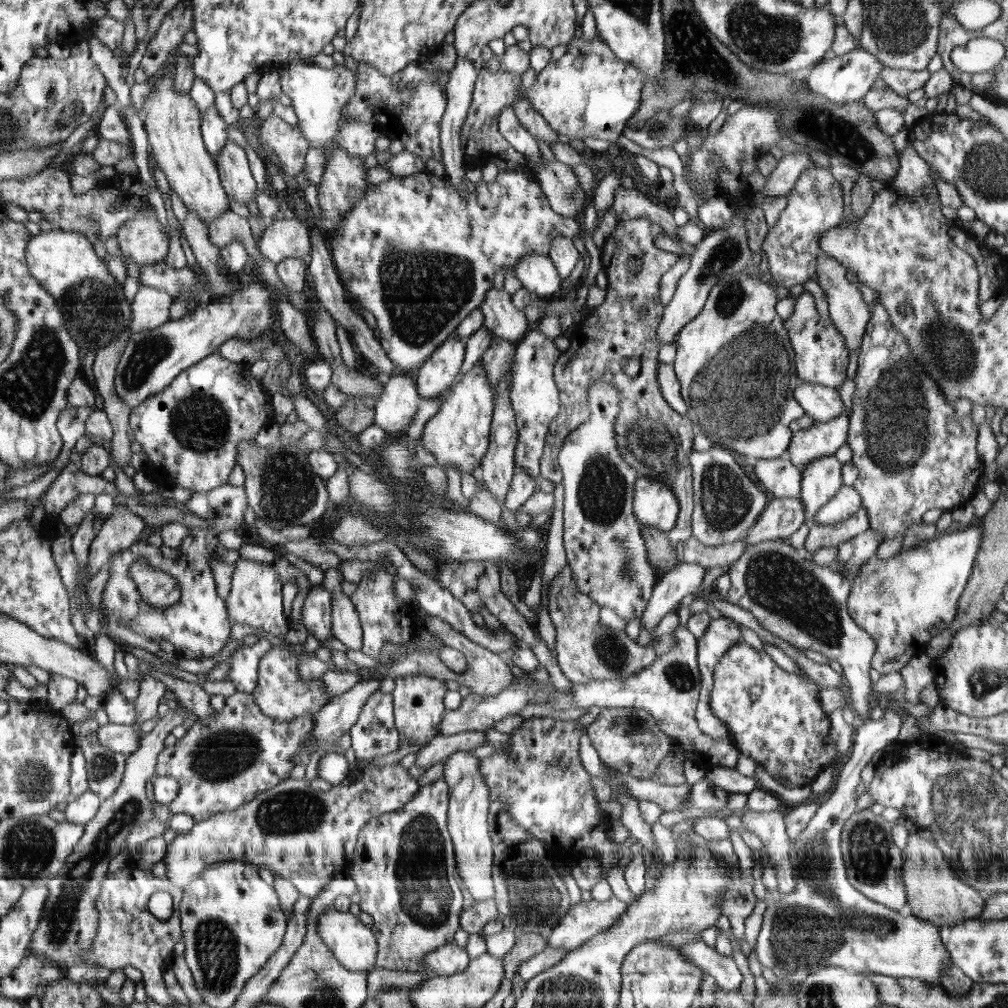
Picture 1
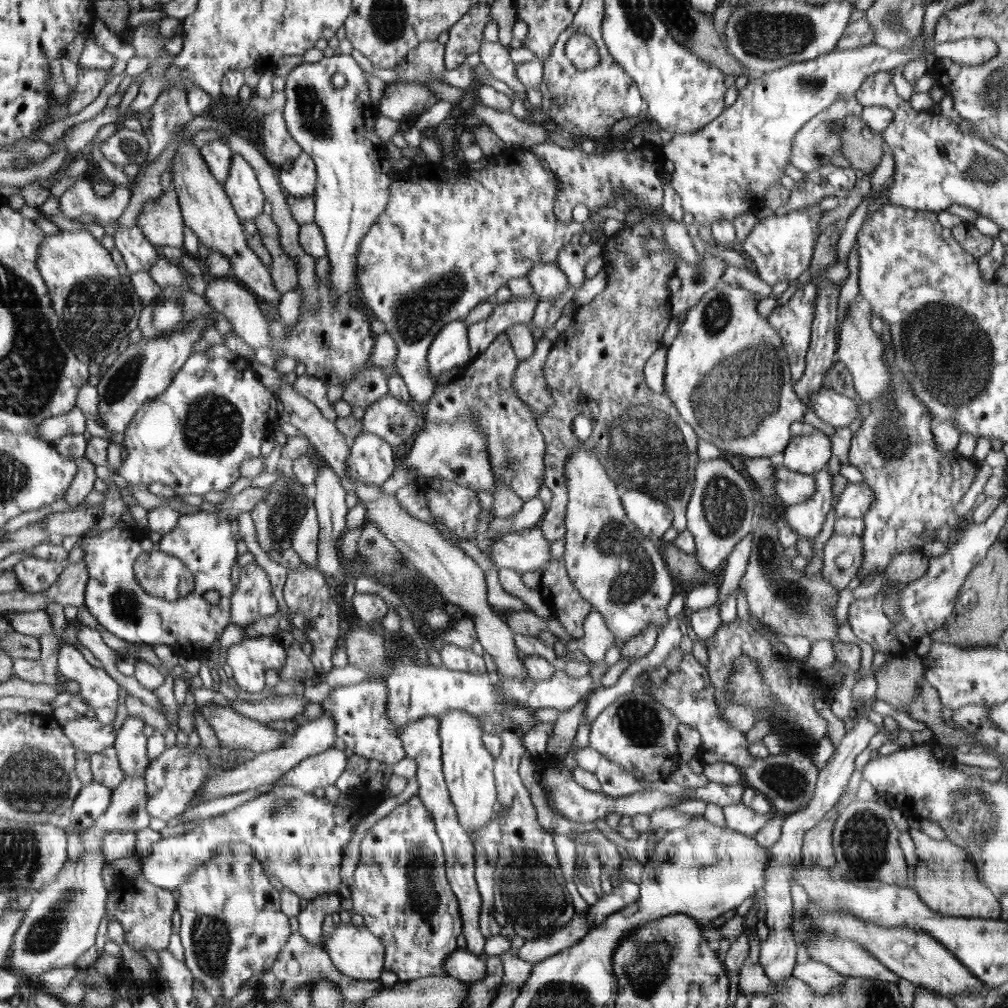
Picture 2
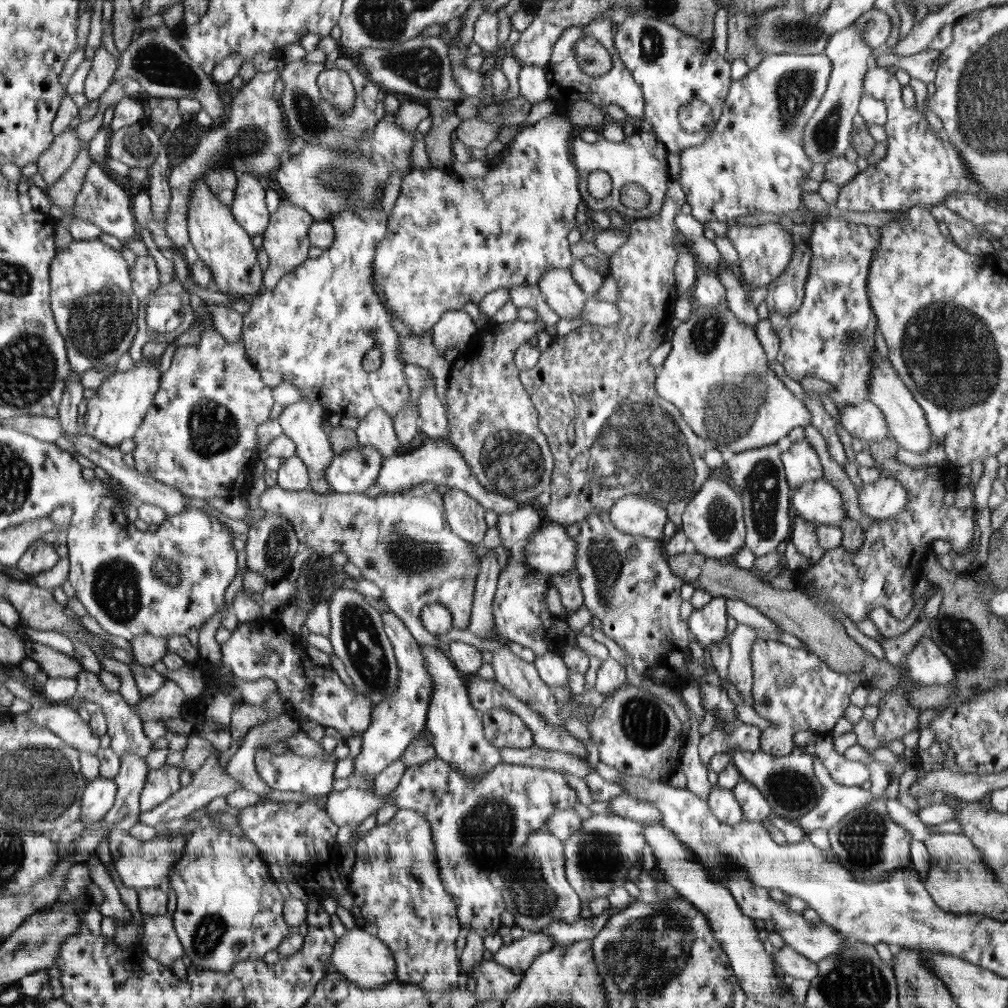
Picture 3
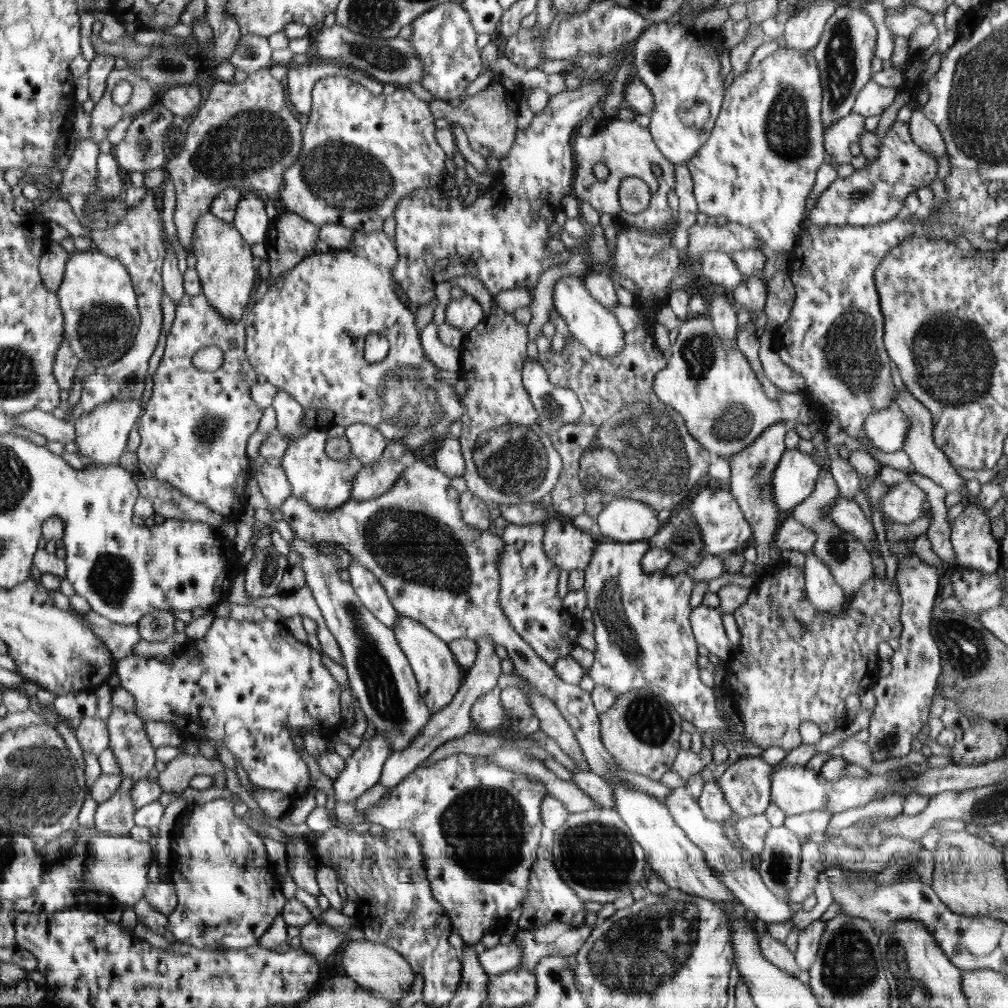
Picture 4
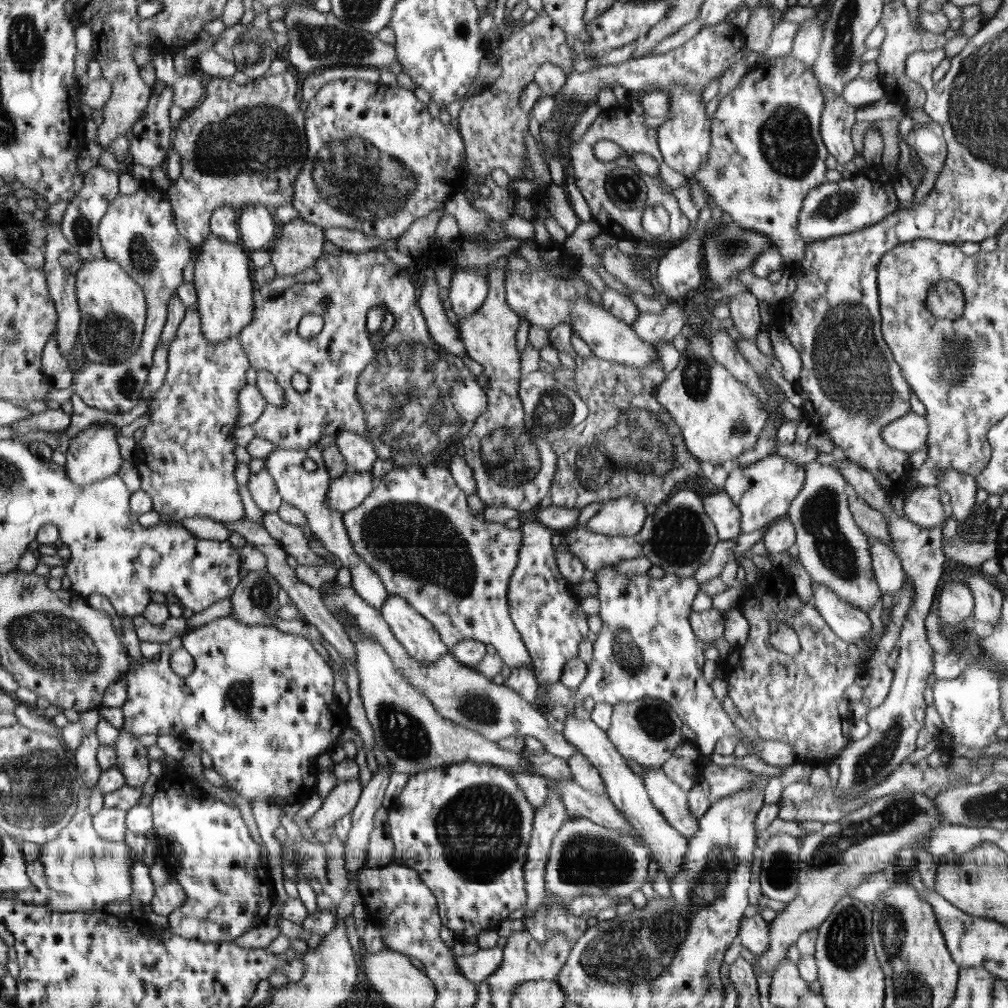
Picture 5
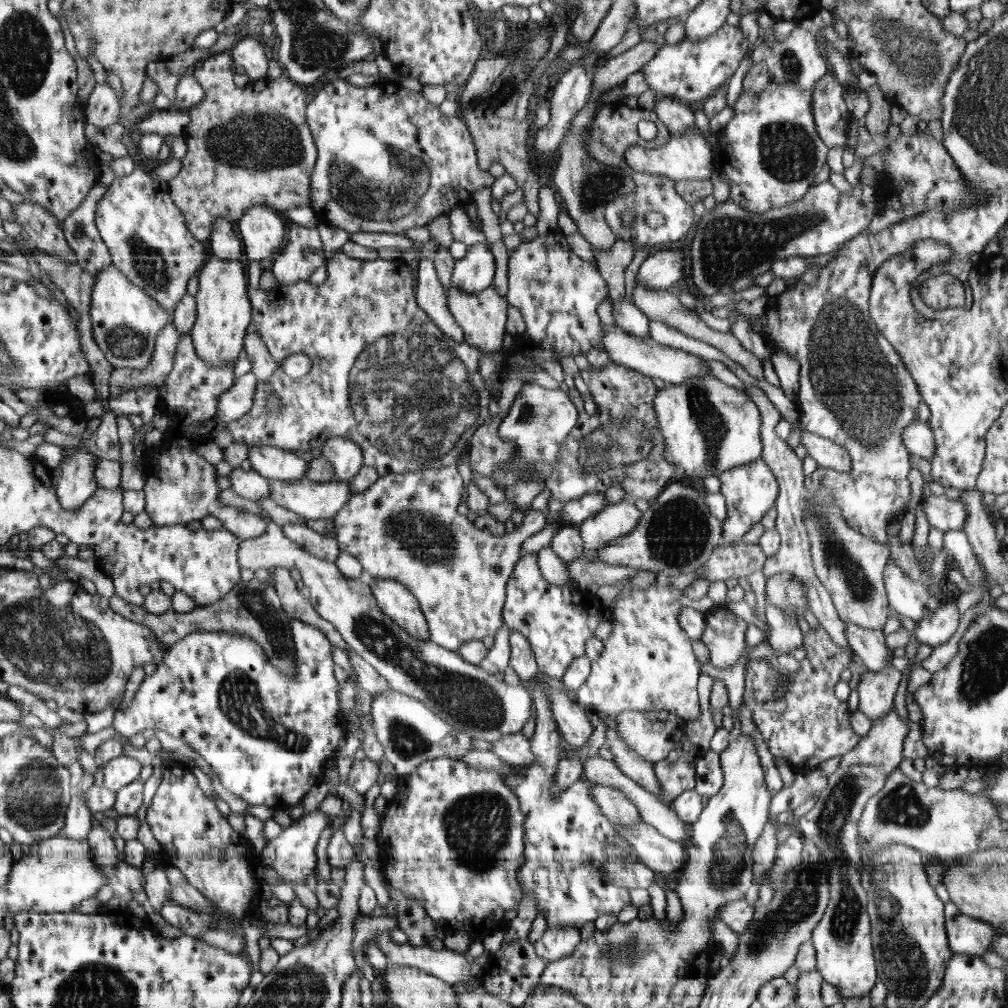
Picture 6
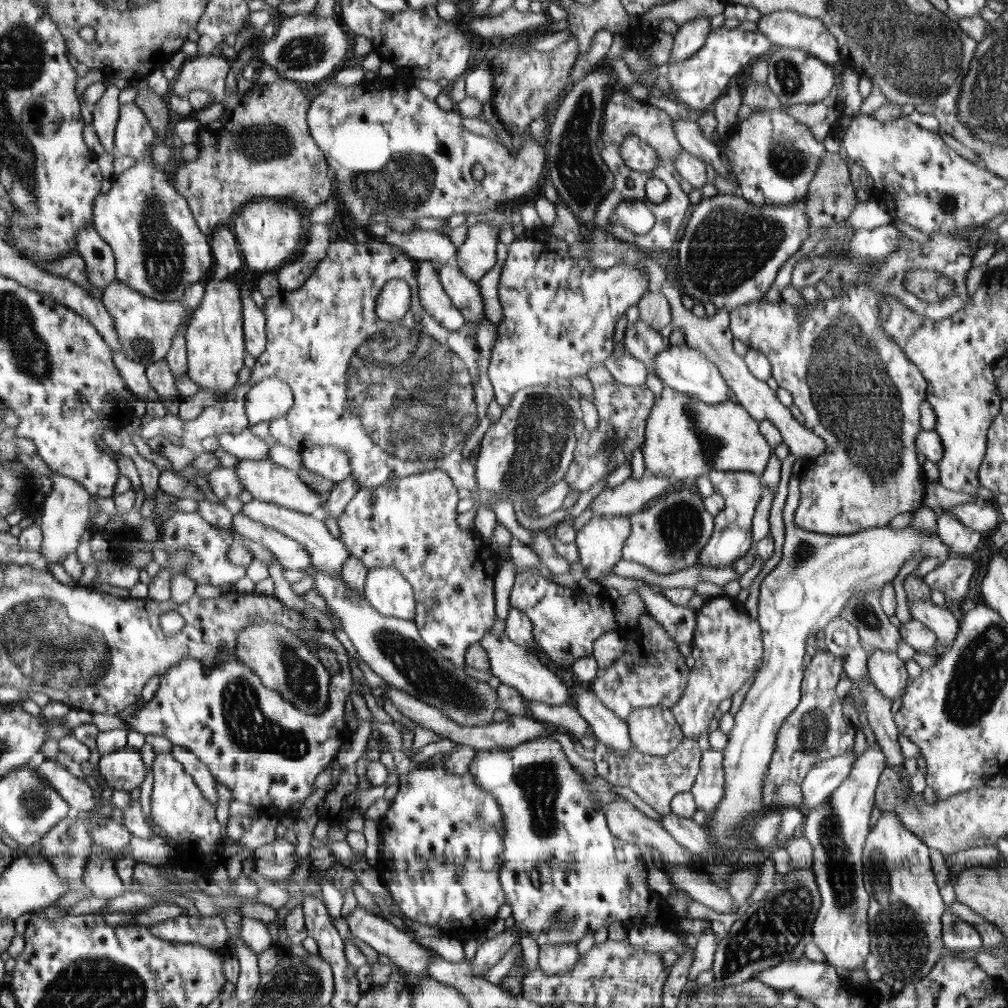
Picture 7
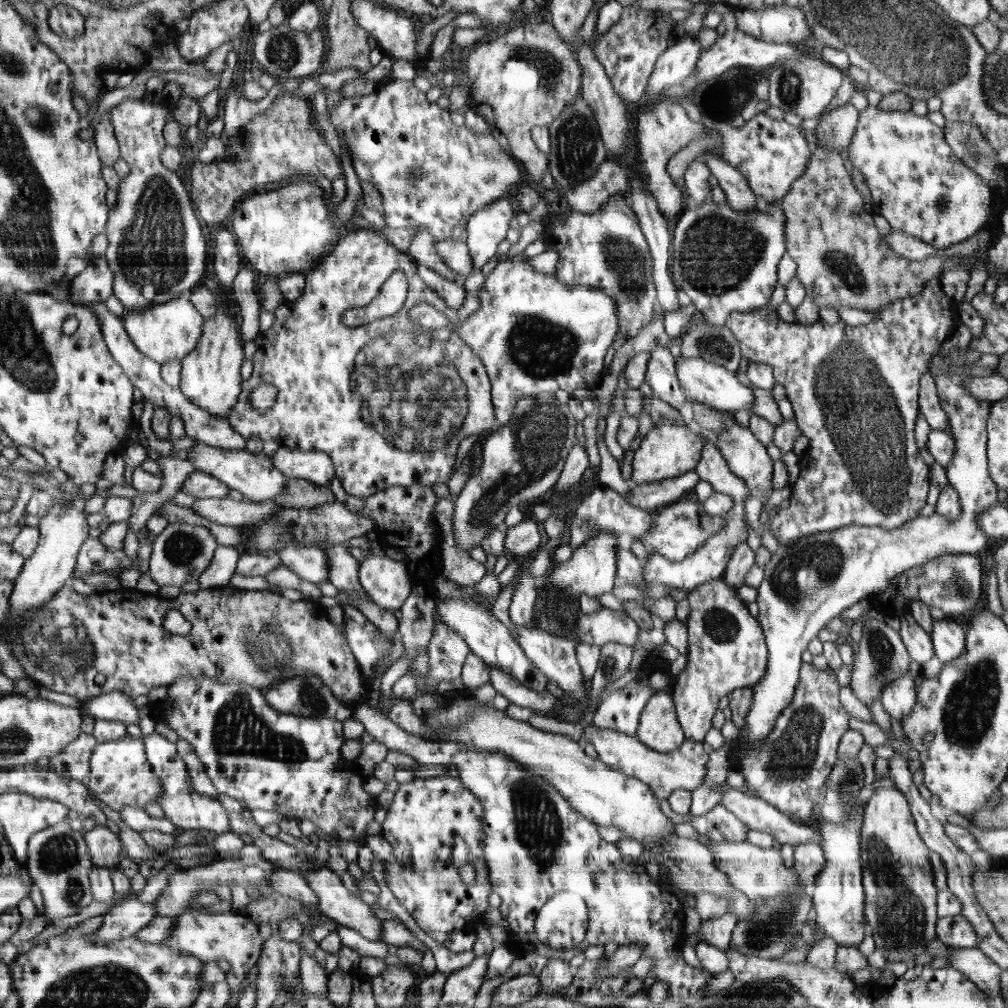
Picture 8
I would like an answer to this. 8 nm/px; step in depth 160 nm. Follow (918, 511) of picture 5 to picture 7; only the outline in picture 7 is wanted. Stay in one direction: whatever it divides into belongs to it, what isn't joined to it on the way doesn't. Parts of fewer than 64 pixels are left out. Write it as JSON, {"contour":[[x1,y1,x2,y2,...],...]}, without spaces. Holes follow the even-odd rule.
{"contour":[[967,502,948,508,956,519,967,528,978,533,989,533,996,530,1000,522,1000,514,993,503]]}

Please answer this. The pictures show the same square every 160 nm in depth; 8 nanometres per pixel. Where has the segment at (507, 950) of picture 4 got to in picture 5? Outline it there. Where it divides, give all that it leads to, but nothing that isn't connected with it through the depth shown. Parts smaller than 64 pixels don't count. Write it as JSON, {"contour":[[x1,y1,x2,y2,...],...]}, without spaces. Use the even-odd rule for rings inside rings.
{"contour":[[496,946,486,949,478,949,475,953,455,956,455,963,462,973,472,982,479,983,488,978,496,968,500,966,503,957,503,949]]}

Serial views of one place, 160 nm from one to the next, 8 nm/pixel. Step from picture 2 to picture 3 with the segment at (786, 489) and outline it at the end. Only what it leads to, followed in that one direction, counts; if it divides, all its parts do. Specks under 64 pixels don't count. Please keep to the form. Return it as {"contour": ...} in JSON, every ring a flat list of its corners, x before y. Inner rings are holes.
{"contour":[[824,476,818,480,804,482,792,490,790,497,796,516,814,525,840,527,846,521,842,493,837,491]]}

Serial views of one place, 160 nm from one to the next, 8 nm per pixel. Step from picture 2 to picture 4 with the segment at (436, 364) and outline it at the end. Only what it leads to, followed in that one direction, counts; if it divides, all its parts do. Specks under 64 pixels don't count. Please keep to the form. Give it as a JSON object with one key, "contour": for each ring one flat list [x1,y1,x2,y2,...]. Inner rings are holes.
{"contour":[[469,293,461,299,451,299,445,310,445,322,468,334,485,318,482,306]]}

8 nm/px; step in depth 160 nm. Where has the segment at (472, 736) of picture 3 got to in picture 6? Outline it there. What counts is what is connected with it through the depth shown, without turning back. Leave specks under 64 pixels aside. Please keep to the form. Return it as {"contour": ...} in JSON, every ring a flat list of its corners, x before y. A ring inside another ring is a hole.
{"contour":[[371,578,371,581,369,586,380,610,413,637,430,641,426,616,412,591,390,578]]}

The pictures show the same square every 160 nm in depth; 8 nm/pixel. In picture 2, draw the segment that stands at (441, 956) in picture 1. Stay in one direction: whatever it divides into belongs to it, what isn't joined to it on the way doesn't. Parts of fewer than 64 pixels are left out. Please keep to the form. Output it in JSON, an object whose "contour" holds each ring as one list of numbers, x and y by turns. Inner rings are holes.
{"contour":[[464,949,449,954,445,960,445,969,448,975,462,981,480,980,488,972,487,961]]}

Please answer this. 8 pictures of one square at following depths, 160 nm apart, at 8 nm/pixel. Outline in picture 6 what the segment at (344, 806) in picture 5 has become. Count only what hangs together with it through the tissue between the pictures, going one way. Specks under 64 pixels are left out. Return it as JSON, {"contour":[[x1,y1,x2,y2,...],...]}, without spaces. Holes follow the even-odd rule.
{"contour":[[317,810,303,815,298,821,292,822,274,840,269,840,259,856,264,865,273,868,284,880,291,885,305,884,306,876,312,874,317,867,316,847,322,834,330,823,330,817]]}

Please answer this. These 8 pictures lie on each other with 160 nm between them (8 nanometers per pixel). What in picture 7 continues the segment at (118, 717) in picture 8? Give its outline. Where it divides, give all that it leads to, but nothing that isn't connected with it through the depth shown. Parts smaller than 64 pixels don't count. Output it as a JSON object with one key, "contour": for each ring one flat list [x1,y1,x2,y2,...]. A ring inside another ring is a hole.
{"contour":[[320,627,315,630,305,628,303,640,314,658,318,659,320,647,330,647,340,664,340,673,331,676,329,708,320,715,307,714,296,707,294,703,284,700,278,692,263,685,262,679,240,661,236,651,232,653,227,646,221,646,218,649,218,655,216,655,216,663,210,667,200,663,200,660,186,655,178,665,168,669,168,673,161,674,159,687,152,692,154,697,135,715,131,714,125,719,125,723,140,734,161,734,171,740,174,745,186,747,208,766,217,782,228,788,234,801,256,807,259,818,274,820,277,826,279,822,283,823,284,818,272,818,270,812,276,810,276,812,286,814,290,810,298,810,304,802,308,801,308,798,316,790,314,788,316,776,324,770,324,766,328,762,332,762,336,758,336,754,340,752,340,746,346,742,346,736,351,738,354,734,354,732,350,732,350,728,346,728,345,714,342,714,348,694,354,691,346,649,331,631]]}

